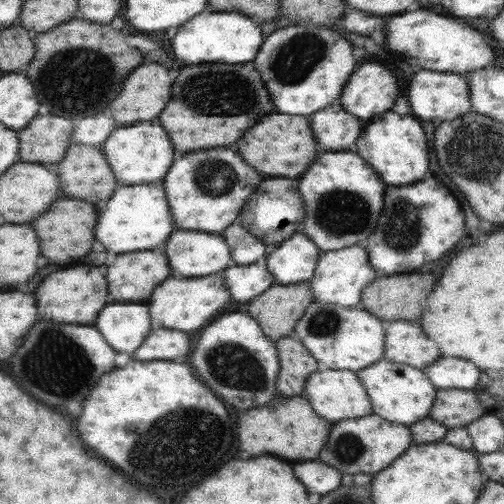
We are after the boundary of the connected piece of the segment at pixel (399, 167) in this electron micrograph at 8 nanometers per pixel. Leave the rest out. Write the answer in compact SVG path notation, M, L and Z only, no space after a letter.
M391 110L375 115L375 118L370 118L367 124L362 124L359 136L357 136L354 142L354 152L371 166L386 186L398 187L413 184L421 180L423 174L428 170L427 165L429 161L427 156L429 156L429 148L427 148L427 140L423 135L419 122L413 120L411 116L397 114Z

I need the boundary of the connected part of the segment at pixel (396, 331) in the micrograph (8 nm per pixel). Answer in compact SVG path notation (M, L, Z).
M416 322L385 323L381 358L423 370L437 357L439 356L436 344L427 338Z

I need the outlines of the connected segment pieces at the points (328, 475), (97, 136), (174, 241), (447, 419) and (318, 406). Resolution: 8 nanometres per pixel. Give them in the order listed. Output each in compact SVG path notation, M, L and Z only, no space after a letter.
M319 460L303 461L292 468L295 478L301 482L307 494L323 495L339 486L340 472Z
M106 114L76 121L70 132L71 143L87 146L100 146L107 135L115 128L114 120Z
M174 229L164 244L170 272L176 277L197 278L221 273L231 264L229 246L217 234Z
M436 390L428 417L447 429L464 427L485 414L472 390Z
M327 369L325 372L309 373L303 385L302 396L309 401L311 410L329 423L364 417L372 413L362 384L359 384L357 375L349 370Z

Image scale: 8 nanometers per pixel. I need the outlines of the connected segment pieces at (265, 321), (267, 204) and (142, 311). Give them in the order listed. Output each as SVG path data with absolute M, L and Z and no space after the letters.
M308 281L290 285L272 284L247 304L247 314L271 341L287 337L304 308L313 302Z
M271 178L256 184L256 187L247 195L243 206L240 208L235 224L240 224L251 236L257 238L265 247L270 250L279 246L283 240L287 240L294 233L301 229L304 210L302 198L297 190L297 178Z
M106 303L92 325L122 358L130 356L151 330L148 308L143 303Z

